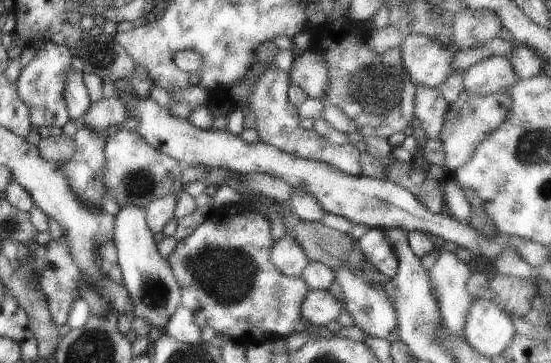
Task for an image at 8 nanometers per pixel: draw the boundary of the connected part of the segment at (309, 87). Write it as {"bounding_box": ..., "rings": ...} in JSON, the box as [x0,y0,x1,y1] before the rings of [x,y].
{"bounding_box":[288,49,329,98],"rings":[[[311,49],[294,57],[288,74],[290,84],[298,86],[311,98],[323,98],[329,82],[329,69],[321,55]]]}

